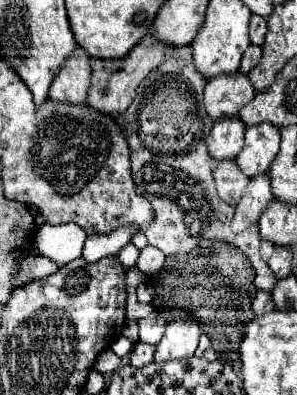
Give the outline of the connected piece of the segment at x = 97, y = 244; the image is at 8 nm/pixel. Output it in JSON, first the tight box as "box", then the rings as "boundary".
{"box":[83,226,137,262],"boundary":[[[127,226],[121,228],[121,232],[113,232],[113,234],[93,234],[87,236],[85,246],[83,246],[83,258],[87,262],[97,262],[105,256],[115,256],[125,244],[131,242],[131,236],[137,232],[137,228]]]}

